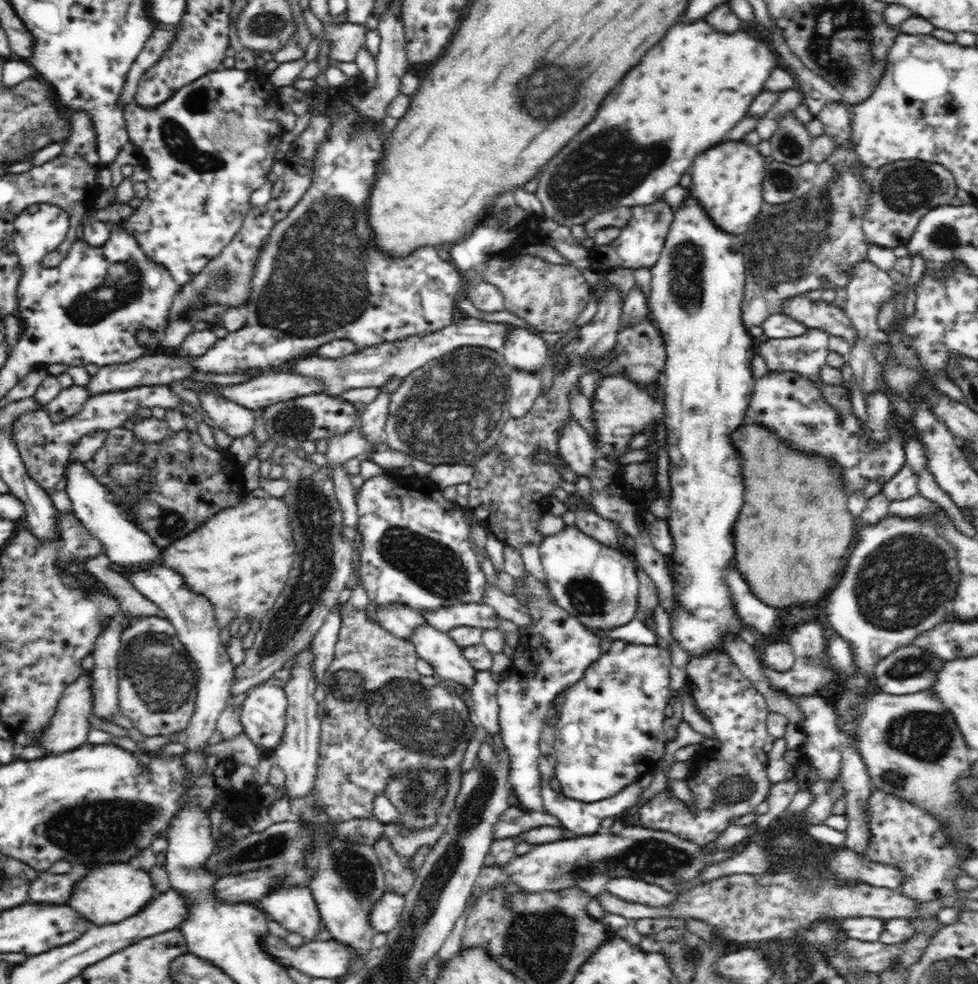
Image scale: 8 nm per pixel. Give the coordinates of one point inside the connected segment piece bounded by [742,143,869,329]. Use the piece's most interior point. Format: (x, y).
(811, 243)

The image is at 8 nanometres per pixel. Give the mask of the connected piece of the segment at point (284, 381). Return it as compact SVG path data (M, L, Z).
M268 372L253 377L247 382L222 386L210 383L209 386L221 396L249 408L265 408L276 403L283 403L294 397L320 393L321 382L309 376L300 376L293 372Z

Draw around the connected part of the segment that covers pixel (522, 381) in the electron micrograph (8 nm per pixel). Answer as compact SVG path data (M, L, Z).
M514 368L507 382L507 410L511 418L523 418L540 394L540 372L524 372Z

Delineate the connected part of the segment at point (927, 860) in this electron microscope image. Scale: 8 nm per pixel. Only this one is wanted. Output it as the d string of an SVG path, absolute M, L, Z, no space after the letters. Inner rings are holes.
M873 789L868 798L868 825L870 825L870 844L864 853L868 855L868 860L902 870L904 878L902 878L902 886L898 888L900 893L913 898L919 904L924 904L924 902L942 900L948 893L954 892L954 880L962 875L961 862L957 850L941 829L943 824L937 816L933 816L911 802L906 802L905 799L896 798L884 790Z

